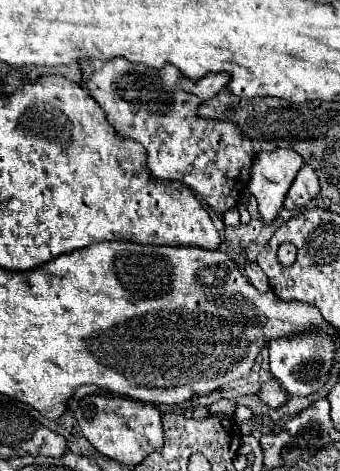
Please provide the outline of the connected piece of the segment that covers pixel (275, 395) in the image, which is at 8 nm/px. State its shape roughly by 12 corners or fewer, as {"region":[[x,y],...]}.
{"region":[[276,379],[260,385],[258,399],[268,407],[286,405],[288,393]]}

